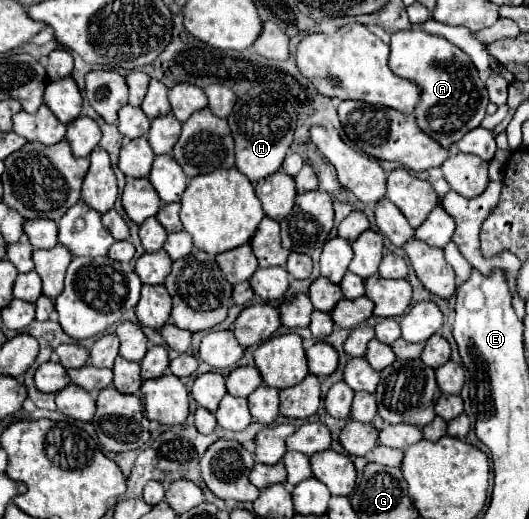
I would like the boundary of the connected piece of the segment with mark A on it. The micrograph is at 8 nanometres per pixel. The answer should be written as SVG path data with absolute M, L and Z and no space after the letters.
M420 29L394 33L390 41L388 67L398 77L420 87L420 101L414 109L416 123L442 147L452 147L458 143L468 131L478 127L486 115L488 93L474 63L464 51L440 35L430 35Z

